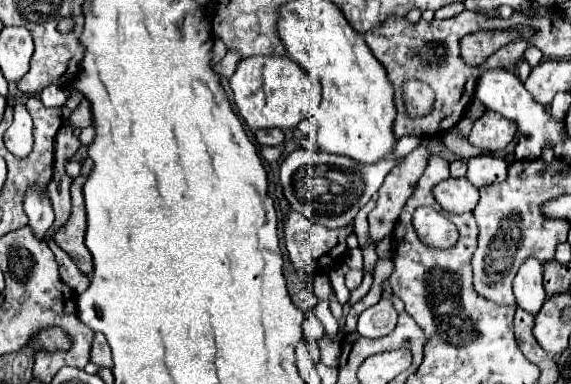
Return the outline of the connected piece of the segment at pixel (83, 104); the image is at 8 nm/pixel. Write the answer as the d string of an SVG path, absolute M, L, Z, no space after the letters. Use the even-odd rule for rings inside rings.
M82 99L82 101L80 101L80 105L76 107L76 111L72 111L70 121L72 121L72 125L76 125L76 127L90 127L90 125L94 123L94 119L92 119L92 109L90 109L90 101L88 101L88 99Z

